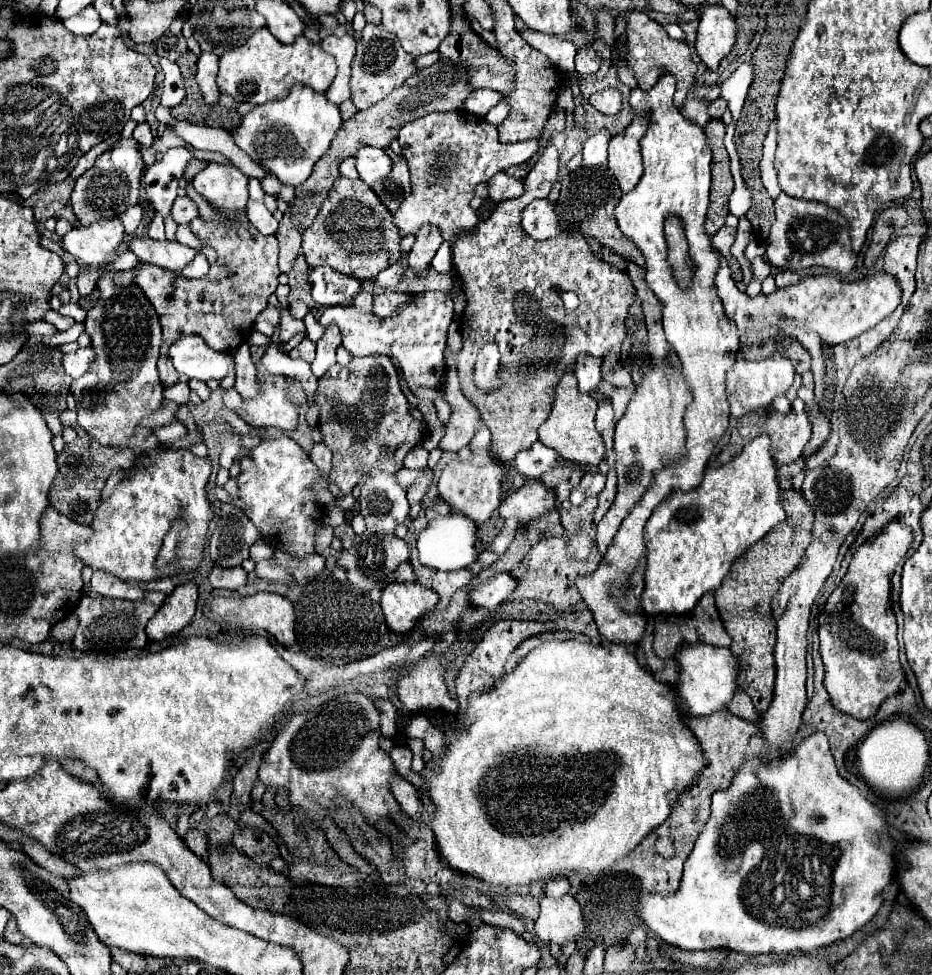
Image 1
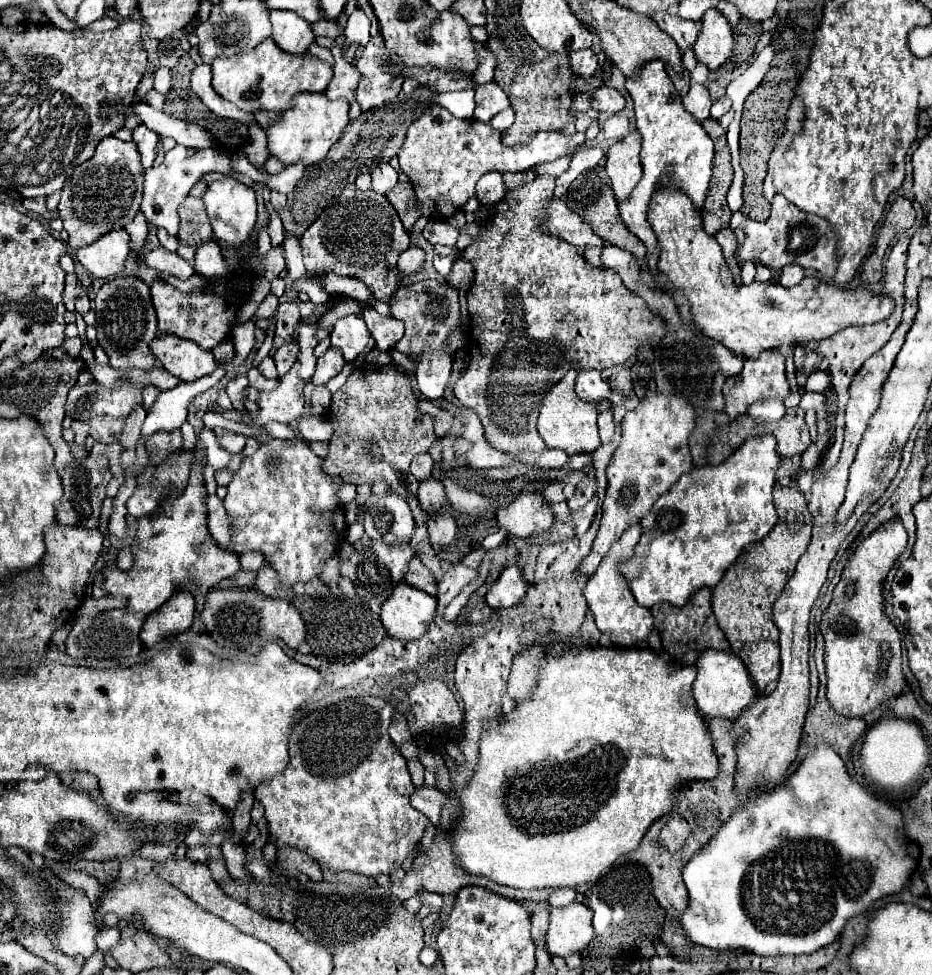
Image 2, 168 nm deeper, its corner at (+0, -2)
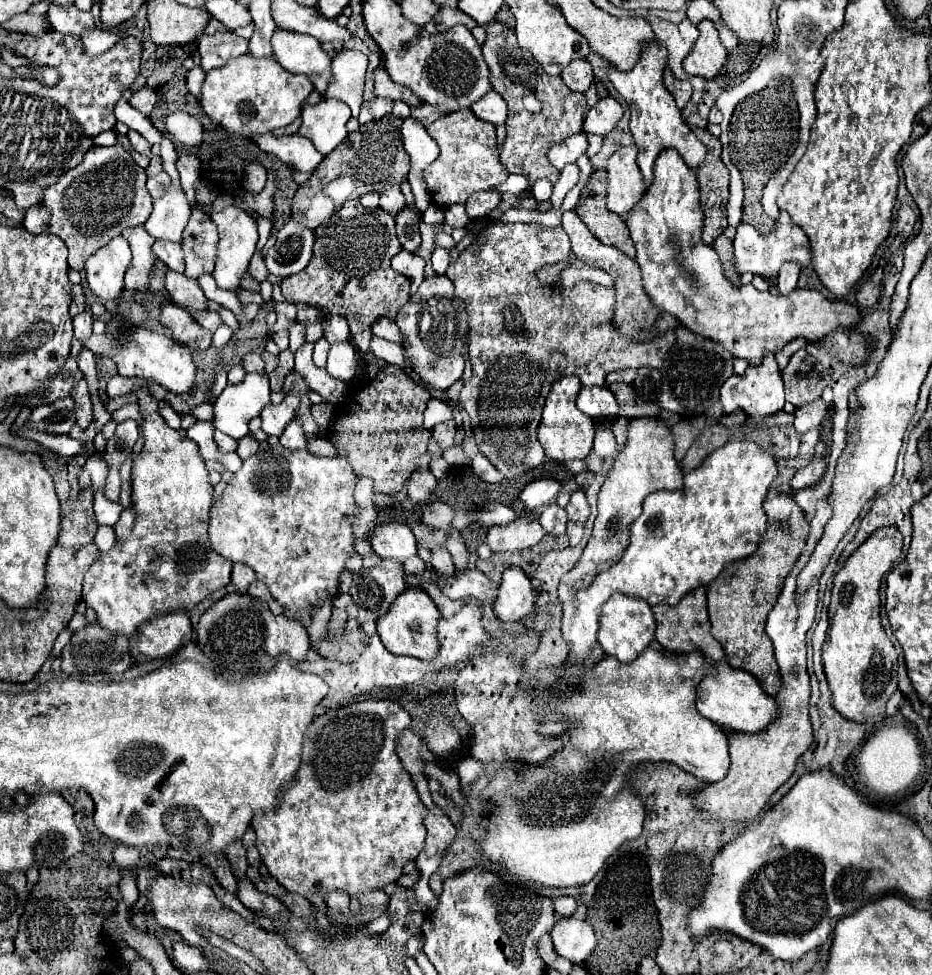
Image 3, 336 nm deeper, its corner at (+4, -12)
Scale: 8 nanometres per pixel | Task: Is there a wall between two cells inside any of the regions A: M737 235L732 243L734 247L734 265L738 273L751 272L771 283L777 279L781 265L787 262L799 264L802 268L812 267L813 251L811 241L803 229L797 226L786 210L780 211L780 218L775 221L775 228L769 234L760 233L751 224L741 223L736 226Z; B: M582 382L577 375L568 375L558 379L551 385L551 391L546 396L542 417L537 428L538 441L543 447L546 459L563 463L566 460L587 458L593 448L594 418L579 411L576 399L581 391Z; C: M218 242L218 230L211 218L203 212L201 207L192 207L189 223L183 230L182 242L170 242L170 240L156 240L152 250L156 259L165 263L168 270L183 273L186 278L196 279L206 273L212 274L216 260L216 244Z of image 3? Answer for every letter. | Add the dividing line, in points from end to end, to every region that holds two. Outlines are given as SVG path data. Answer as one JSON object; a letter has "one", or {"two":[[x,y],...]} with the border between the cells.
{"A":"one","B":"one","C":{"two":[[180,242],[184,263],[184,270],[181,272]]}}

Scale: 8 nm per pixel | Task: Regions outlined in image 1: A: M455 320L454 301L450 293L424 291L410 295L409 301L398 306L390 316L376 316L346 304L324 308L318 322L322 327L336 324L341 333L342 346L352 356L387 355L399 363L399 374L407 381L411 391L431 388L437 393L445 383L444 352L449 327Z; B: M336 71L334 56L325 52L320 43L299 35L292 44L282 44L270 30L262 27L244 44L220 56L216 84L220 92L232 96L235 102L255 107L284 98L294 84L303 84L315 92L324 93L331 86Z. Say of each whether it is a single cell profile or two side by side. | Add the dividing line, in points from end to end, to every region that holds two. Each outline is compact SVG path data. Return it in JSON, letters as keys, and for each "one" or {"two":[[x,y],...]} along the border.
{"A":"one","B":"one"}

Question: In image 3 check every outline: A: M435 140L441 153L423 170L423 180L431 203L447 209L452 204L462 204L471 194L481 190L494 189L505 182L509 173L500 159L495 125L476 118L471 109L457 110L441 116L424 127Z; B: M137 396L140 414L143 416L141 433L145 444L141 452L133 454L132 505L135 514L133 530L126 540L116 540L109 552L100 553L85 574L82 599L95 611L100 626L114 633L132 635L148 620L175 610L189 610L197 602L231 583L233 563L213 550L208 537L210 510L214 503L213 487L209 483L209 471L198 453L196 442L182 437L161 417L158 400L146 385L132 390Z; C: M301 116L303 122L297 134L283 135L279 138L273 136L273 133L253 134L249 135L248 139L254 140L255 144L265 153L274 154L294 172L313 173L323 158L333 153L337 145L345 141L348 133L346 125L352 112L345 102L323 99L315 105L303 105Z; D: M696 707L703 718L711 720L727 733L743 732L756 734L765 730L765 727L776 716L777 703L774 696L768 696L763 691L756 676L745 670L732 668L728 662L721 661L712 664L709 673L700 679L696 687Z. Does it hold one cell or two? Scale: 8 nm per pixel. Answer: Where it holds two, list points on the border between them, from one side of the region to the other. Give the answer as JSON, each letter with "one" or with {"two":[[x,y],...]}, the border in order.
{"A":"one","B":"one","C":{"two":[[297,133],[303,135],[323,157]]},"D":"one"}

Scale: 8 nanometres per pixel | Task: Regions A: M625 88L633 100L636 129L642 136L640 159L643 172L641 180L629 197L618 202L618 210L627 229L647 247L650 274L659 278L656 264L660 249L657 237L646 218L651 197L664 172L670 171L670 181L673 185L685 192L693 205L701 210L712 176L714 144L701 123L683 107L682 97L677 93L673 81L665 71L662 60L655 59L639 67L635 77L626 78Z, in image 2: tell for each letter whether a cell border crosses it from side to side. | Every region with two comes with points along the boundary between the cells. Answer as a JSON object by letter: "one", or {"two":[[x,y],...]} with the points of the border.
{"A":"one"}

